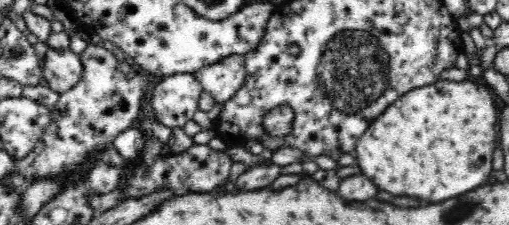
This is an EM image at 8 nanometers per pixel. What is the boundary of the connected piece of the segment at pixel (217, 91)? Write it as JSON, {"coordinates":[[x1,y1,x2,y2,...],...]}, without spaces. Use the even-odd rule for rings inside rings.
{"coordinates":[[244,55,232,56,212,66,194,72,202,89,208,92,218,105,230,101,243,87,246,79,246,61]]}

